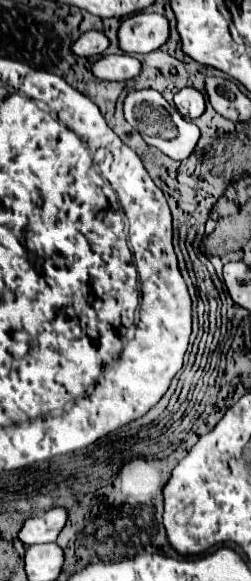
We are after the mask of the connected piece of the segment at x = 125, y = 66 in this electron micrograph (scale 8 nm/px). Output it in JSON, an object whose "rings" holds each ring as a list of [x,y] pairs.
{"rings":[[[103,55],[91,63],[91,73],[103,81],[127,81],[139,71],[141,63],[129,55]]]}

